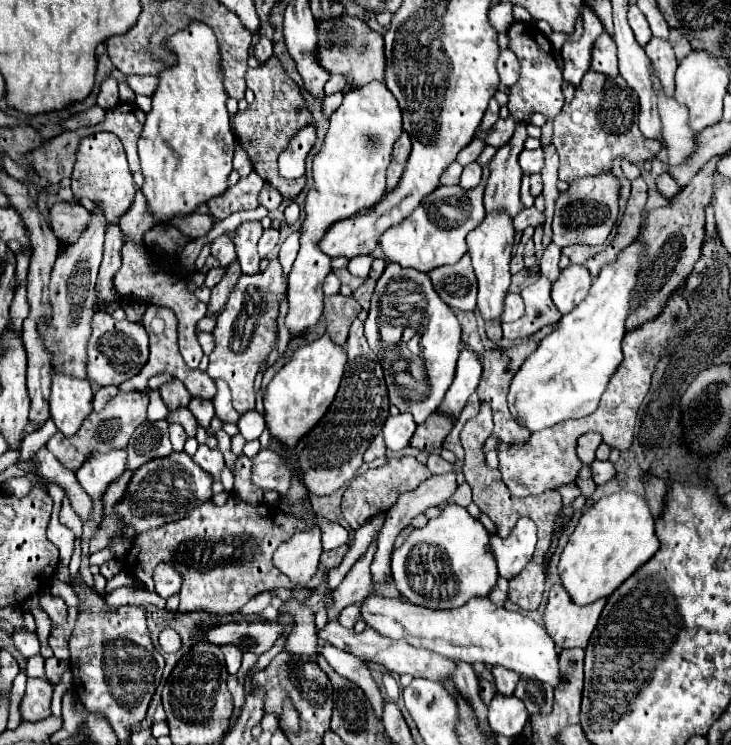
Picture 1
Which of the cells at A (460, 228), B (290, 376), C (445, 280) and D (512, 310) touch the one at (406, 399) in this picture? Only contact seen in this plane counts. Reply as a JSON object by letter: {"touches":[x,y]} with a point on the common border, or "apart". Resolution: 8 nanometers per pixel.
{"A":{"touches":[409,267]},"B":"apart","C":{"touches":[437,292]},"D":"apart"}

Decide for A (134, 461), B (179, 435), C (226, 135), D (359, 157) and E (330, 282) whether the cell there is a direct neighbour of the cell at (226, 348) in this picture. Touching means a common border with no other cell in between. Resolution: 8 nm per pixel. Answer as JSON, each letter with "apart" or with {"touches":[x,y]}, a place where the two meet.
{"A":"apart","B":"apart","C":"apart","D":{"touches":[288,287]},"E":"apart"}

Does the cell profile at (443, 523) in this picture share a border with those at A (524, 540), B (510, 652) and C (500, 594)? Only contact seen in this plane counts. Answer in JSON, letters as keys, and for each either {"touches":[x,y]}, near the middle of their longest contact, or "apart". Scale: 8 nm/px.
{"A":{"touches":[494,557]},"B":{"touches":[445,609]},"C":{"touches":[495,587]}}

